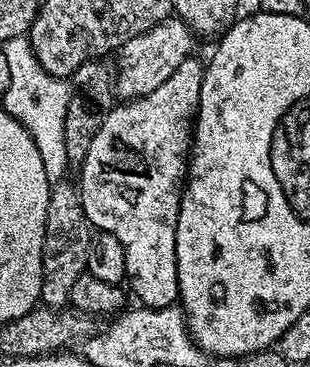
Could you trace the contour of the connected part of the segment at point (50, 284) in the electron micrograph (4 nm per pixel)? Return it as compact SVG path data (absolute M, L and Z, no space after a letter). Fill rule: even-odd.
M63 178L51 183L48 210L46 211L46 233L42 247L42 294L41 303L46 306L66 306L70 302L70 291L76 278L86 272L88 242L92 225L86 219L82 194L77 187Z

